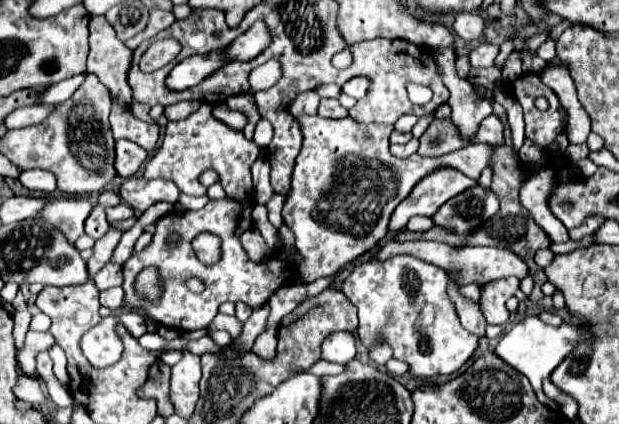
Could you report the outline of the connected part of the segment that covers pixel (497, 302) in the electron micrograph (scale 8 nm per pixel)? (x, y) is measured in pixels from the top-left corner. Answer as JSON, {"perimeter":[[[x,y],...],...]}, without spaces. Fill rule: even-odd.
{"perimeter":[[[502,278],[482,286],[480,308],[488,324],[506,324],[510,312],[506,308],[506,300],[516,294],[520,280],[518,278]]]}

